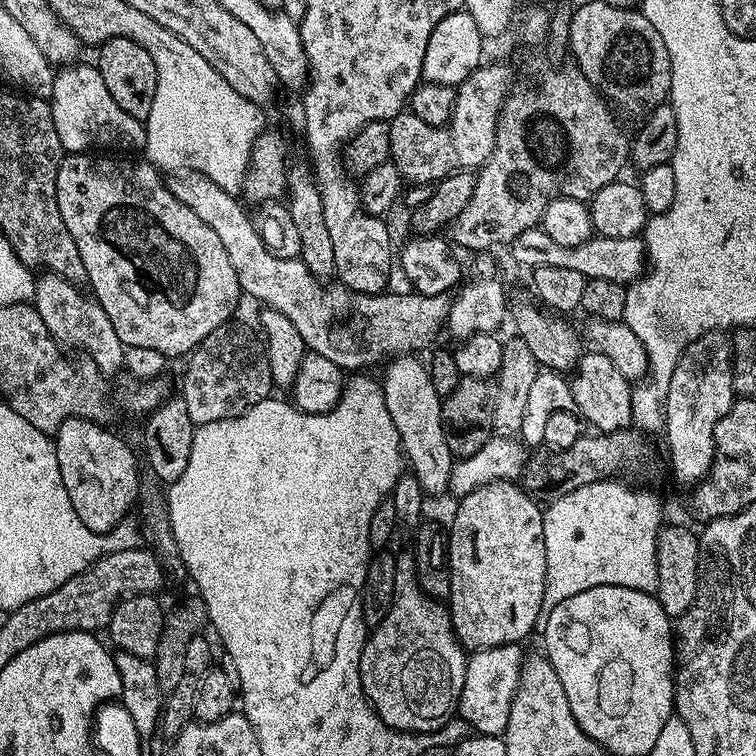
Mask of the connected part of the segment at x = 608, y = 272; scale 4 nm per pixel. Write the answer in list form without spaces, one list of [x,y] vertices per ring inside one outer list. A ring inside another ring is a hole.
[[[541,228],[524,231],[516,241],[513,241],[510,251],[526,268],[538,265],[563,266],[577,270],[585,279],[614,281],[629,285],[639,279],[647,267],[647,248],[643,237],[606,238],[599,234],[591,236],[578,246],[566,247],[552,240]]]

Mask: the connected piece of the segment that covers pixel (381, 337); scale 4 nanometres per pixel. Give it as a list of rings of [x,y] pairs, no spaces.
[[[201,172],[173,175],[170,187],[180,202],[190,206],[190,210],[218,234],[230,257],[230,266],[234,266],[234,274],[238,274],[241,293],[248,295],[249,292],[254,299],[261,300],[261,305],[286,314],[286,318],[294,322],[298,334],[302,334],[305,349],[330,358],[334,366],[368,370],[379,360],[419,353],[419,348],[426,347],[448,323],[450,300],[447,295],[423,296],[415,290],[387,294],[350,292],[339,282],[323,288],[320,285],[323,283],[310,274],[303,260],[270,254],[256,232],[253,217],[247,212],[249,209],[233,193],[222,190],[218,182],[210,182]]]

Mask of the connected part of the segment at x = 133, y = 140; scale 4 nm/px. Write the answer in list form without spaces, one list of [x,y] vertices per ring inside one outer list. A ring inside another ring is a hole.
[[[69,63],[67,66],[61,67],[64,68],[61,72],[59,69],[55,73],[50,97],[52,113],[54,114],[54,130],[58,130],[58,138],[62,142],[65,153],[84,154],[89,150],[116,150],[112,148],[121,148],[124,151],[121,153],[124,154],[139,153],[146,142],[145,121],[130,118],[130,114],[126,114],[126,110],[122,110],[122,106],[118,106],[118,102],[114,102],[106,82],[102,82],[99,67],[92,65],[91,68],[88,64],[76,63]]]

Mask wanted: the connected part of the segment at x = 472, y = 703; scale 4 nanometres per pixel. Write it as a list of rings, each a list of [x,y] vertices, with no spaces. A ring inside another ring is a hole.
[[[507,644],[497,648],[487,648],[468,656],[458,716],[468,723],[473,733],[503,737],[506,722],[510,722],[510,704],[514,702],[520,671],[526,659],[526,652],[522,649],[520,644]]]

